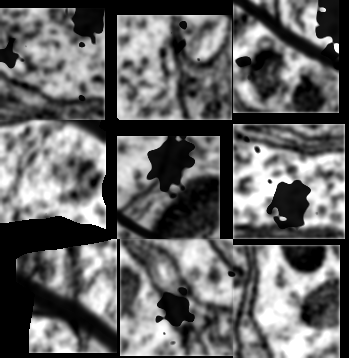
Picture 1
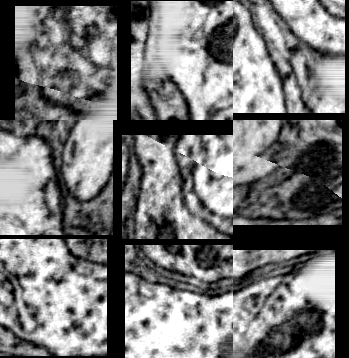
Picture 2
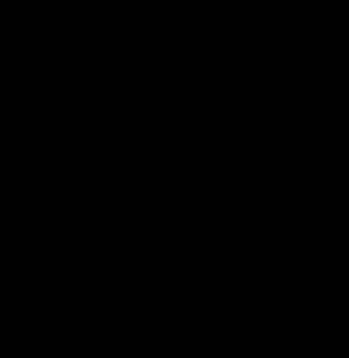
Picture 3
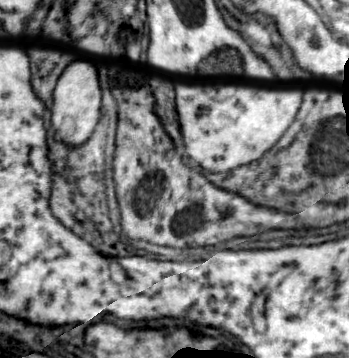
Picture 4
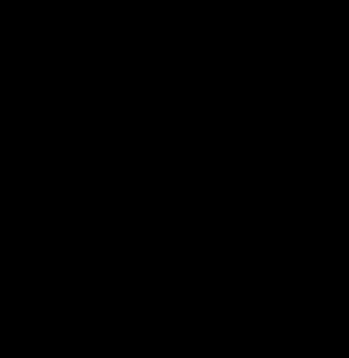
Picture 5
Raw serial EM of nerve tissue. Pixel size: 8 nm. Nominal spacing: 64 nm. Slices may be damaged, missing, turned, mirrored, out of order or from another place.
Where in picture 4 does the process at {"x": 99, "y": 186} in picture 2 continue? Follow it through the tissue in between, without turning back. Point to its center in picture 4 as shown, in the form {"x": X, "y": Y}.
{"x": 76, "y": 115}

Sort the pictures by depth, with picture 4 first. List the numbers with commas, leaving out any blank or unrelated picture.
4, 1, 2

